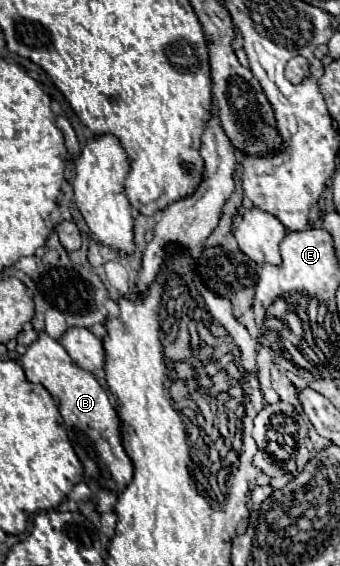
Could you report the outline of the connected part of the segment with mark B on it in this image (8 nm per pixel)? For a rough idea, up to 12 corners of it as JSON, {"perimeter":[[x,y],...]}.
{"perimeter":[[44,330],[20,362],[52,394],[98,512],[134,468],[106,390]]}

